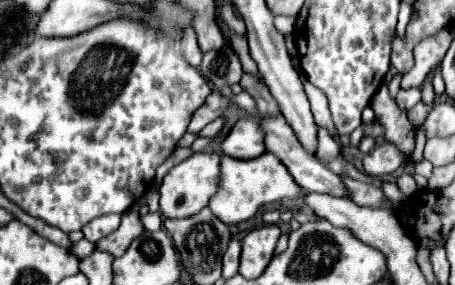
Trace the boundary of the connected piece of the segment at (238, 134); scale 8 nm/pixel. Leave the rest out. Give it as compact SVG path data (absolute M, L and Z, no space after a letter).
M230 87L222 89L224 96L231 96L232 101L246 111L246 115L232 127L230 135L222 141L222 153L236 157L236 159L254 159L266 153L264 145L264 131L260 127L260 117L256 109L256 101L246 91L238 95L232 94Z

